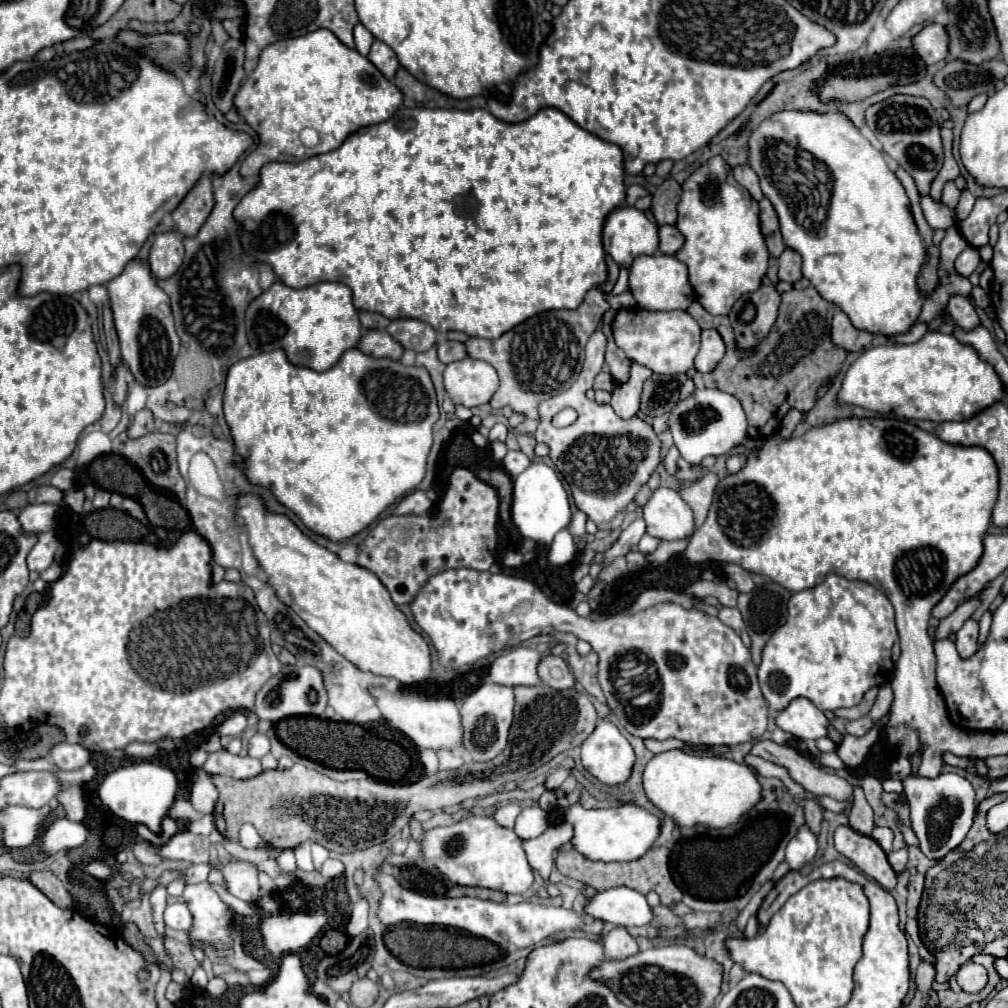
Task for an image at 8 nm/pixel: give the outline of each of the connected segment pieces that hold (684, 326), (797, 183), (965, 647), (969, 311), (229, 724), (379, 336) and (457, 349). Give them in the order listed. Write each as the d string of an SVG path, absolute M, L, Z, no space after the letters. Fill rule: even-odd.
M640 306L618 310L612 322L612 332L616 344L630 360L648 366L656 374L680 374L690 370L700 348L700 326L688 312L682 310L650 312Z
M778 112L752 132L748 144L748 164L758 174L762 192L772 200L778 212L784 244L802 256L804 278L818 288L822 298L840 306L856 328L866 328L872 334L884 336L906 334L922 310L924 296L918 290L916 276L920 266L924 266L928 252L908 208L908 194L896 174L888 168L884 154L838 112ZM828 180L832 180L830 206Z
M974 618L966 620L956 632L956 648L962 658L970 658L978 650L978 622Z
M954 296L950 298L948 302L948 312L950 316L954 318L954 322L964 330L964 332L970 332L974 330L976 326L980 326L980 318L976 314L976 308L970 304L968 298L964 296Z
M234 712L232 716L228 716L220 726L216 726L216 734L218 736L240 736L246 728L246 714L244 712Z
M370 330L360 340L358 348L374 358L390 358L400 360L404 354L404 348L386 332L386 330Z
M440 342L438 344L438 360L442 364L452 364L466 358L466 348L462 342Z

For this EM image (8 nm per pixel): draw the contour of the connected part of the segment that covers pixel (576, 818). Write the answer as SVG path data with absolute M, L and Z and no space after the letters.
M580 804L570 806L566 814L566 822L574 826L572 846L576 852L586 856L588 860L600 860L600 862L630 862L646 854L646 850L652 848L654 840L660 832L660 822L654 814L646 812L640 806L624 804L616 808L584 808Z

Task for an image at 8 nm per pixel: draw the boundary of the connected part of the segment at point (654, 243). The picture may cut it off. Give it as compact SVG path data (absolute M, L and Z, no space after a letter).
M634 206L614 208L602 230L604 250L618 266L630 266L640 254L658 252L658 226Z

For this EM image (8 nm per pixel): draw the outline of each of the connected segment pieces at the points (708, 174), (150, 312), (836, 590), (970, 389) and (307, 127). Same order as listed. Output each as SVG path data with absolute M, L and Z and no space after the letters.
M712 156L708 162L700 164L682 184L682 198L678 202L678 220L674 224L682 236L684 246L674 254L680 262L688 266L690 284L694 288L696 300L710 312L724 316L730 312L732 304L738 300L738 296L746 292L756 292L760 288L760 282L768 270L768 258L770 252L766 248L762 230L760 230L760 204L742 188L732 174L732 168L728 166L722 156Z
M140 258L126 264L124 272L106 284L110 308L114 314L114 328L118 332L122 360L132 370L134 378L144 386L162 384L170 372L178 354L180 338L174 330L174 318L170 310L170 298L156 284L150 268Z
M828 574L824 582L814 588L794 592L788 604L786 624L770 636L770 644L762 650L762 662L758 666L758 682L772 712L782 712L794 698L808 698L822 712L858 706L864 694L874 688L888 684L894 674L894 662L890 658L892 646L898 640L894 624L894 608L886 594L866 582L846 580L838 574Z
M928 332L920 342L864 350L848 368L838 400L866 410L894 412L916 420L970 420L984 408L1006 398L994 366L954 334Z
M316 30L298 38L278 40L262 50L256 70L248 74L238 94L234 96L234 106L238 114L254 128L254 132L258 132L258 136L266 136L266 144L260 142L258 148L246 156L246 160L240 166L240 174L244 178L256 176L266 162L278 160L296 164L310 156L336 150L348 134L356 132L362 126L388 120L400 104L402 94L394 86L394 82L386 80L382 72L366 56L358 54L358 50L344 46L330 30Z

